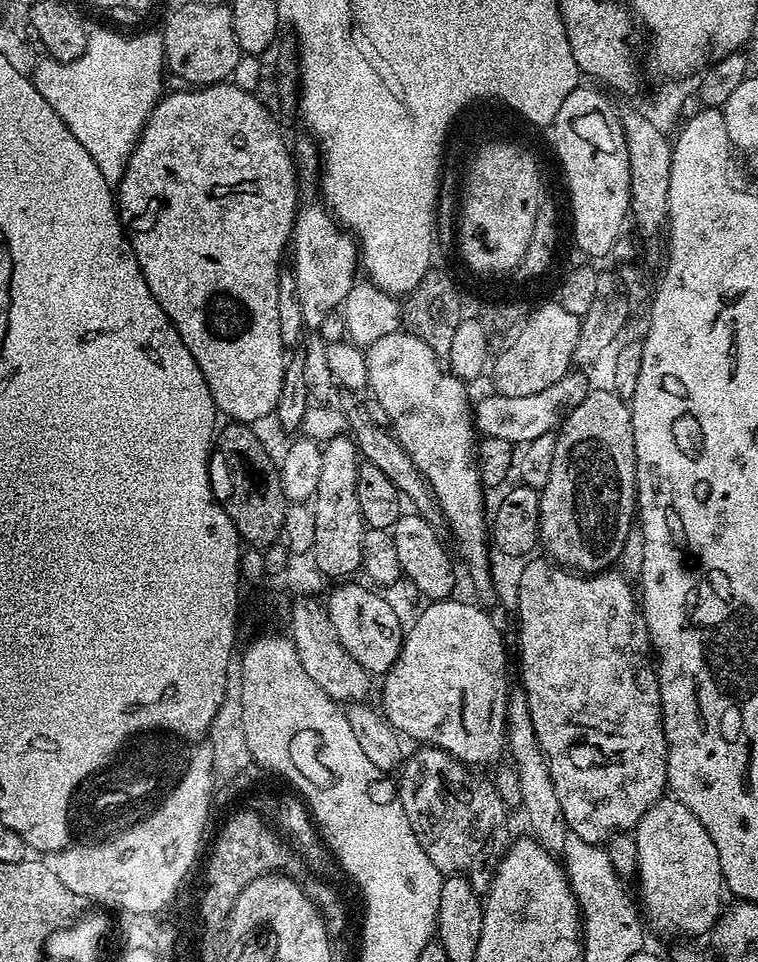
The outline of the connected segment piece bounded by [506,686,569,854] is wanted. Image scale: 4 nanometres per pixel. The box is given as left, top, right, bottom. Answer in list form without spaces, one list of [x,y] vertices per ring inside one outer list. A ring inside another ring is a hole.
[[[522,686],[509,687],[506,718],[508,719],[506,752],[509,757],[512,755],[510,764],[517,772],[522,792],[522,812],[528,815],[528,824],[532,827],[531,835],[547,852],[560,854],[569,834],[568,823],[562,814],[562,805],[558,803],[554,782],[550,778],[546,754],[542,754],[538,734],[534,734],[534,722],[530,718],[530,702],[526,702],[526,690]]]

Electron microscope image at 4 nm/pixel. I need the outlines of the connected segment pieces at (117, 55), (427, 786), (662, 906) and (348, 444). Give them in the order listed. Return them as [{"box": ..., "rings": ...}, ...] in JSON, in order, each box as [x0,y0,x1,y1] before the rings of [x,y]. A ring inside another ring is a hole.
[{"box":[30,28,165,185],"rings":[[[92,28],[88,34],[86,50],[78,58],[65,64],[60,60],[40,58],[30,71],[32,85],[50,102],[50,106],[66,122],[66,126],[86,146],[86,154],[94,158],[102,178],[110,185],[119,185],[124,167],[128,164],[130,154],[140,141],[140,132],[144,123],[150,118],[160,97],[165,95],[164,76],[164,37],[159,31],[144,32],[141,36],[119,36],[108,28]]]},{"box":[398,746,509,893],"rings":[[[431,746],[417,747],[417,752],[403,761],[398,772],[398,791],[400,801],[406,810],[406,818],[410,818],[410,826],[422,846],[426,850],[426,858],[434,862],[434,866],[444,876],[461,876],[470,882],[476,892],[487,893],[492,884],[492,875],[500,860],[508,851],[509,809],[505,807],[496,793],[491,779],[483,780],[480,776],[471,776],[469,769],[455,760],[448,752]]]},{"box":[634,798,725,936],"rings":[[[661,798],[642,814],[642,818],[636,824],[634,837],[637,844],[637,868],[635,879],[640,879],[640,904],[642,916],[649,924],[660,932],[669,932],[676,936],[700,936],[711,933],[716,927],[716,921],[722,915],[722,903],[720,904],[720,888],[725,887],[722,866],[718,858],[718,850],[710,834],[706,834],[706,826],[682,806],[682,802],[675,798]]]},{"box":[312,434,366,578],"rings":[[[346,434],[327,441],[321,452],[323,454],[321,477],[318,480],[318,490],[312,500],[312,509],[315,516],[314,559],[322,575],[344,578],[347,577],[344,575],[352,573],[355,569],[357,571],[362,566],[361,539],[364,537],[366,525],[361,516],[361,506],[358,503],[357,494],[358,470],[362,460],[355,441]]]}]

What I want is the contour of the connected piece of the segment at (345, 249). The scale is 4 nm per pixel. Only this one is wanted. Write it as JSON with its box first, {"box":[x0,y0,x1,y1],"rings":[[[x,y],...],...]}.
{"box":[290,203,358,330],"rings":[[[323,203],[301,207],[296,214],[290,241],[290,268],[296,273],[304,327],[316,330],[322,320],[343,305],[358,283],[358,244],[351,232],[338,223]]]}

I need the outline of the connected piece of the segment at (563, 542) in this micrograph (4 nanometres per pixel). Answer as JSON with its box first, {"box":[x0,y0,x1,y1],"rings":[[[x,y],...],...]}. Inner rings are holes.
{"box":[540,387,636,574],"rings":[[[607,387],[589,391],[585,400],[575,406],[561,421],[554,446],[553,465],[540,494],[540,536],[544,546],[557,565],[567,566],[581,574],[595,574],[619,561],[626,534],[634,526],[636,507],[636,455],[634,454],[634,422],[629,401]]]}

